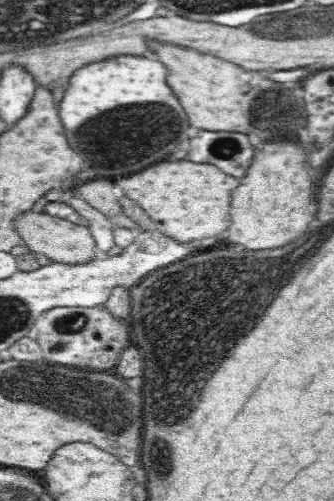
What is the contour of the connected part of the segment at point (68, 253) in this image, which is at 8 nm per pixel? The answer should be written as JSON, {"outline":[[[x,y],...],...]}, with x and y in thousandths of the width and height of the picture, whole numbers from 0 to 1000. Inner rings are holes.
{"outline":[[[90,419],[69,427],[48,441],[48,461],[60,469],[63,481],[114,509],[195,529],[254,527],[299,513],[299,505],[287,497],[284,475],[266,463],[263,453],[147,431],[129,421]]]}

